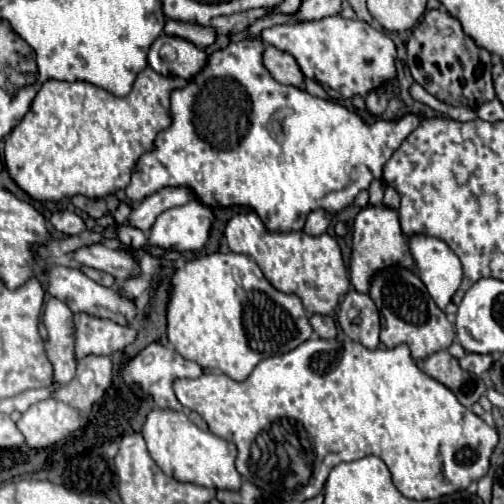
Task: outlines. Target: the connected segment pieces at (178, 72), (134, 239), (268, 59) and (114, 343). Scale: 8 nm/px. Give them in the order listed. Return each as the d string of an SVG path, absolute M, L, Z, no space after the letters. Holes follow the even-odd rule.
M161 34L153 44L151 44L151 50L149 50L149 66L159 72L161 76L179 76L179 78L185 78L185 80L191 80L195 78L203 66L207 64L207 52L199 46L195 46L193 42L185 40L185 38L179 38L179 36L169 36L169 34ZM163 44L171 44L175 50L177 50L177 58L173 62L165 62L161 56L159 56L159 50Z
M123 224L117 232L117 238L123 242L123 244L129 244L129 246L137 246L131 254L139 254L141 252L141 246L147 242L147 236L139 230L139 228L131 228L129 224Z
M265 46L263 64L279 84L303 88L301 86L303 84L303 72L299 70L299 66L291 54L281 52L275 46Z
M75 314L75 358L87 354L111 356L135 340L135 328L119 326L111 320Z

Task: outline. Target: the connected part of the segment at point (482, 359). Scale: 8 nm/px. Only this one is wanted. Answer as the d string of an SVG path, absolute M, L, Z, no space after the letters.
M467 354L465 358L459 360L459 364L463 370L479 376L483 372L489 372L489 368L493 364L493 356L489 356L489 354L485 354L485 356L483 354Z

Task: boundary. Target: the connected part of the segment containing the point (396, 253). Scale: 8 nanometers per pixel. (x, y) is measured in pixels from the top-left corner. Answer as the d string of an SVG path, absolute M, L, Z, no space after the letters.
M365 206L353 220L353 238L351 238L351 262L349 262L349 278L357 292L367 294L371 288L371 276L381 272L383 268L391 268L399 264L401 268L411 268L415 272L415 260L409 252L407 236L401 232L397 210L389 206Z

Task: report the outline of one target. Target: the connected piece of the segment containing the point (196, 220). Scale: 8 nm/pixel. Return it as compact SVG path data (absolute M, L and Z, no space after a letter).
M199 200L185 206L165 210L151 228L149 244L171 248L177 252L197 252L209 240L209 230L215 216Z

